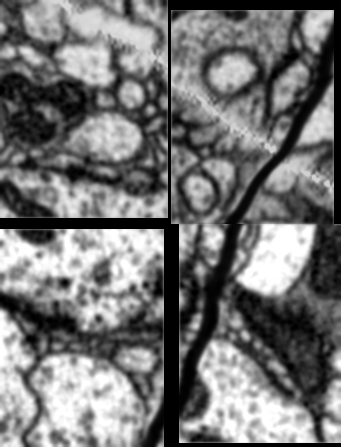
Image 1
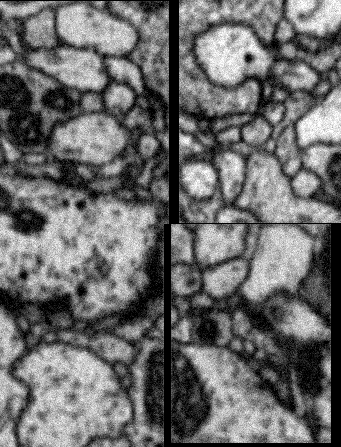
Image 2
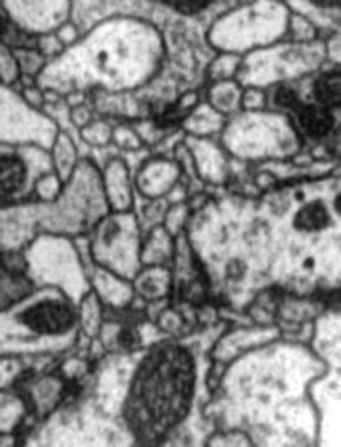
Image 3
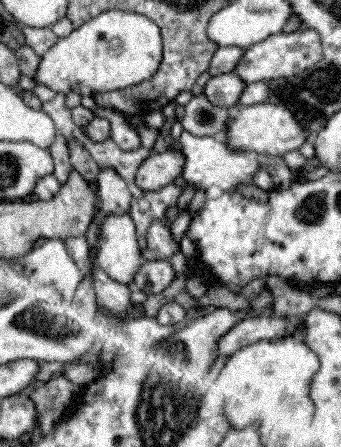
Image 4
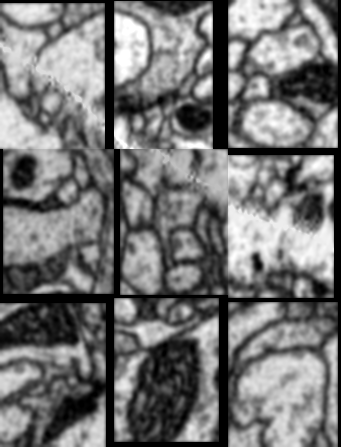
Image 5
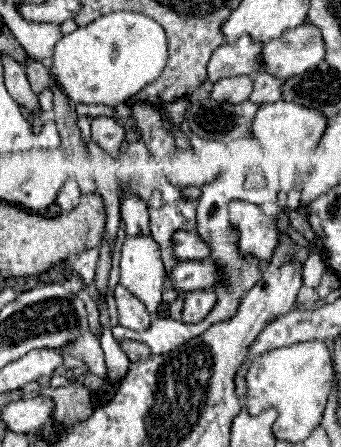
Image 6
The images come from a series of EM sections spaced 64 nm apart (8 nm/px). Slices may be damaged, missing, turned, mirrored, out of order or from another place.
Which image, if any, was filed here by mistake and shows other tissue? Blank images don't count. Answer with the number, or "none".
none

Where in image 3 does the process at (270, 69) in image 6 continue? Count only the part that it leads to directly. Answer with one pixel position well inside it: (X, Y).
(285, 61)

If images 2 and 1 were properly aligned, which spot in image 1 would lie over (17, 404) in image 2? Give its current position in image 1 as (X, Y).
(26, 411)

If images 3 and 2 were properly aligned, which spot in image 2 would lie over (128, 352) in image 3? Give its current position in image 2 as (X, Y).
(202, 348)

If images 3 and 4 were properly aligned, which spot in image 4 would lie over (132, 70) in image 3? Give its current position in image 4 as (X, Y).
(126, 67)

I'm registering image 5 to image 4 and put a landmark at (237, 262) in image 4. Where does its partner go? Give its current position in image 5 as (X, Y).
(242, 274)

